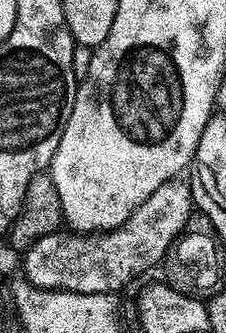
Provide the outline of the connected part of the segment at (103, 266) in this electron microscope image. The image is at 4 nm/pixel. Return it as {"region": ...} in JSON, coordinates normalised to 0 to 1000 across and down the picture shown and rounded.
{"region":[[[783,544],[721,553],[527,688],[447,703],[252,694],[186,709],[97,769],[102,829],[173,868],[513,883],[633,808],[699,799],[743,742],[823,685],[832,652],[854,637],[854,586],[792,553]]]}

